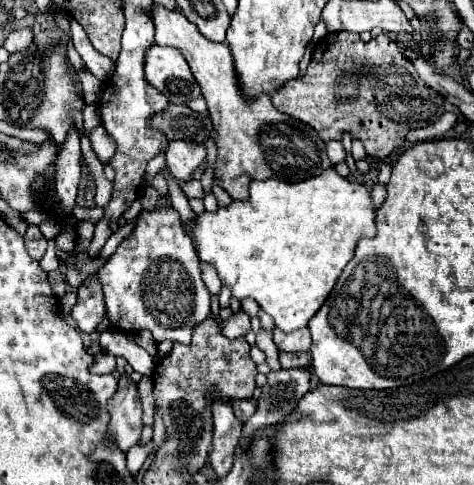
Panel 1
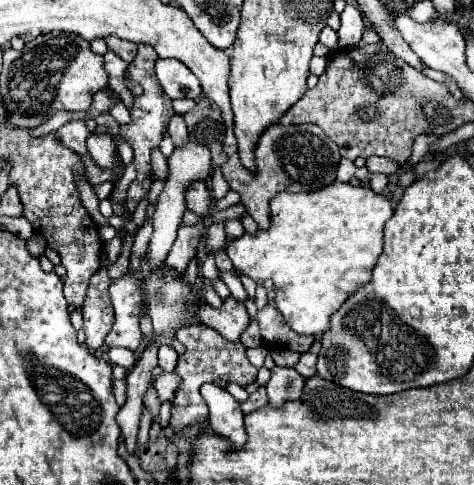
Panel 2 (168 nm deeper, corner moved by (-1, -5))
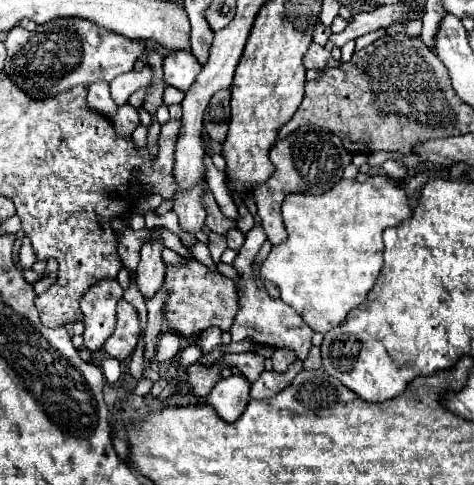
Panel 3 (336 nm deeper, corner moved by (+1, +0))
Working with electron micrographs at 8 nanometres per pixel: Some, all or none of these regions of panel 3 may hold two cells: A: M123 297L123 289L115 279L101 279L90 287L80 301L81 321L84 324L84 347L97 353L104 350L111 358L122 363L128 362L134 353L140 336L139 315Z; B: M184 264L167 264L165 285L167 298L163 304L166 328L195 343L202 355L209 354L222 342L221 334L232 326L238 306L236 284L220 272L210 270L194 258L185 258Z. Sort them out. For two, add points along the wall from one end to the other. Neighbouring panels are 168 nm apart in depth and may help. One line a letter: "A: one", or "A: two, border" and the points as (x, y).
A: two, border (122, 299), (116, 304), (115, 326), (113, 332), (105, 340), (102, 346), (103, 349)
B: two, border (222, 331), (217, 326), (207, 327), (196, 338), (195, 343)

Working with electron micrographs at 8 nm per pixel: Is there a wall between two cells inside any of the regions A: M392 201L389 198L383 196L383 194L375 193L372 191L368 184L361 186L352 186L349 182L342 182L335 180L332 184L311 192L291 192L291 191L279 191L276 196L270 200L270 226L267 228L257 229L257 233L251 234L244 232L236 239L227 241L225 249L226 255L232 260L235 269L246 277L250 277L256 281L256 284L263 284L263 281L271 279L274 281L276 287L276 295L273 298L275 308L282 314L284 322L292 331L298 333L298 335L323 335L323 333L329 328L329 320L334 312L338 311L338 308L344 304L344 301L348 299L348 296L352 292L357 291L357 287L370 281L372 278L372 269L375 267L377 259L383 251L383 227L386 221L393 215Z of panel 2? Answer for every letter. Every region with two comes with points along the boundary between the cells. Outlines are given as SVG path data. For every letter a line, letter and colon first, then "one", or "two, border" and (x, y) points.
A: one

